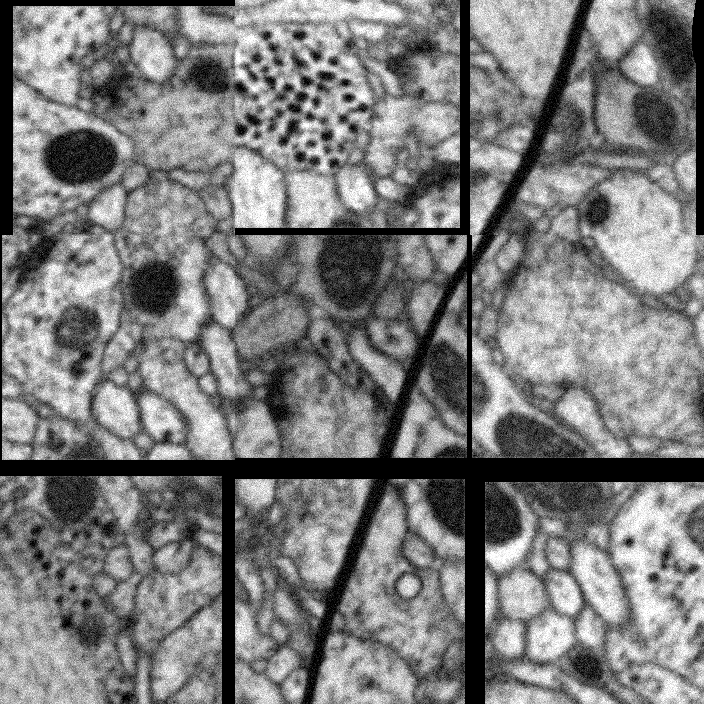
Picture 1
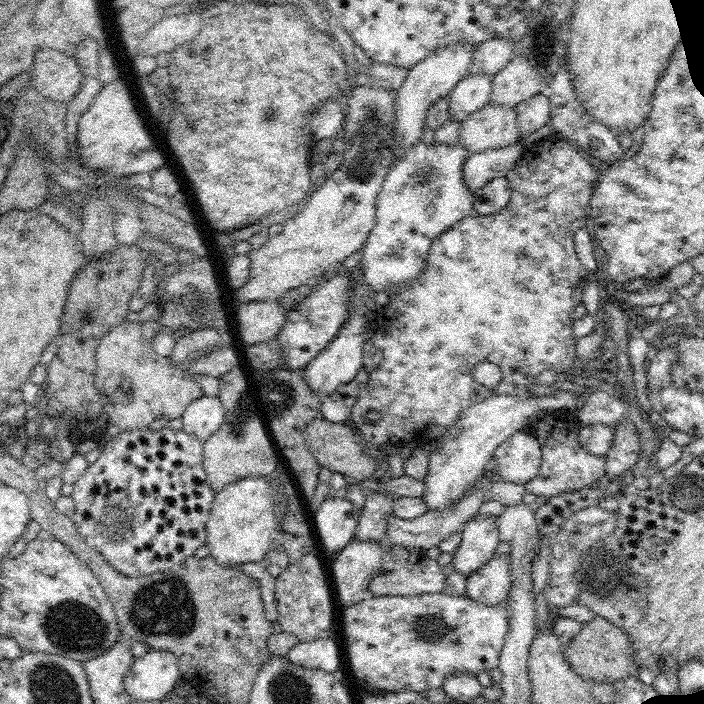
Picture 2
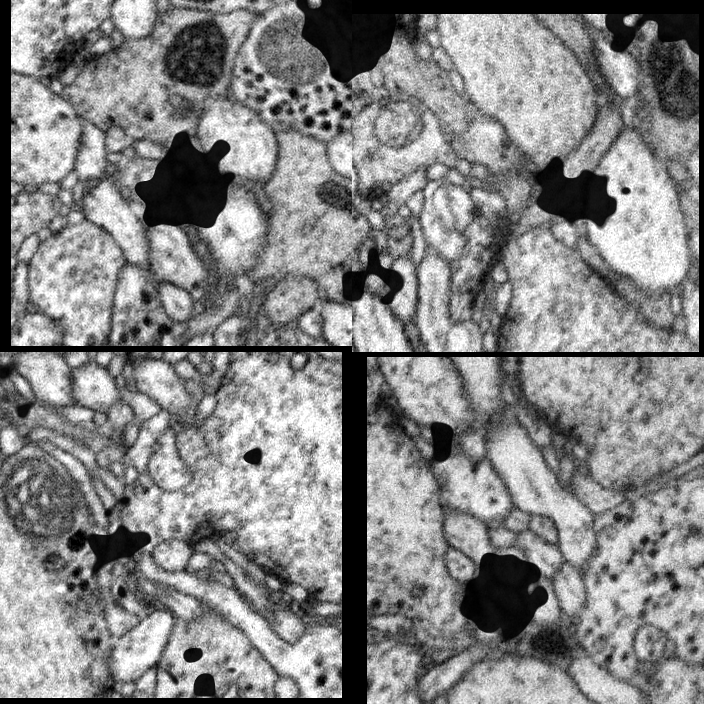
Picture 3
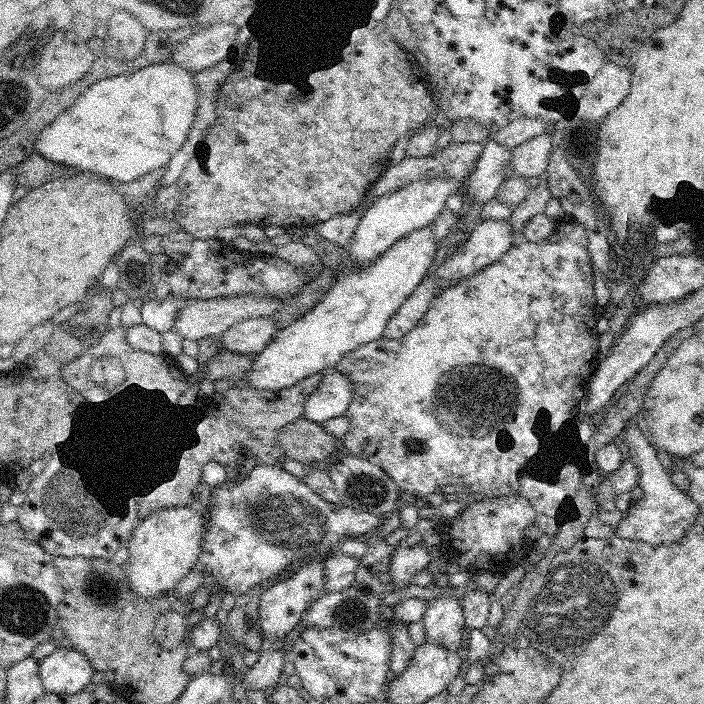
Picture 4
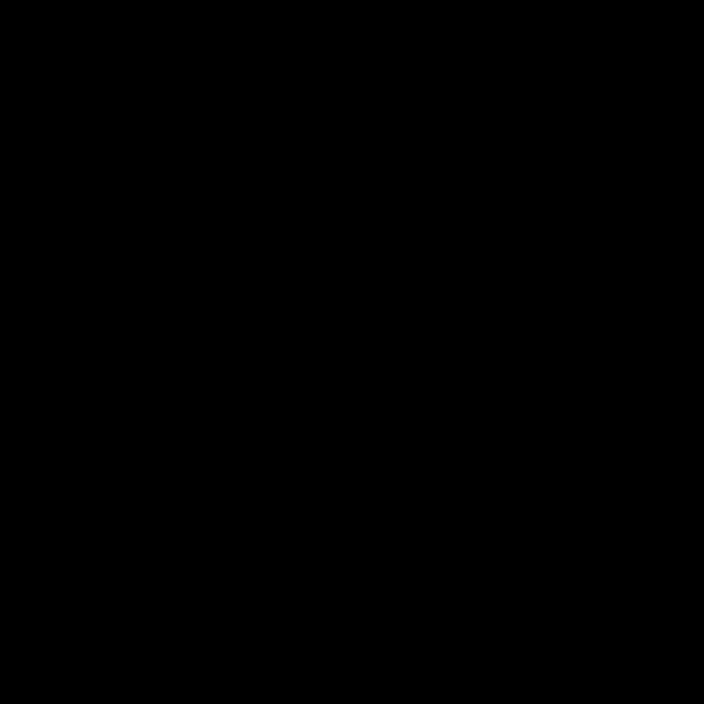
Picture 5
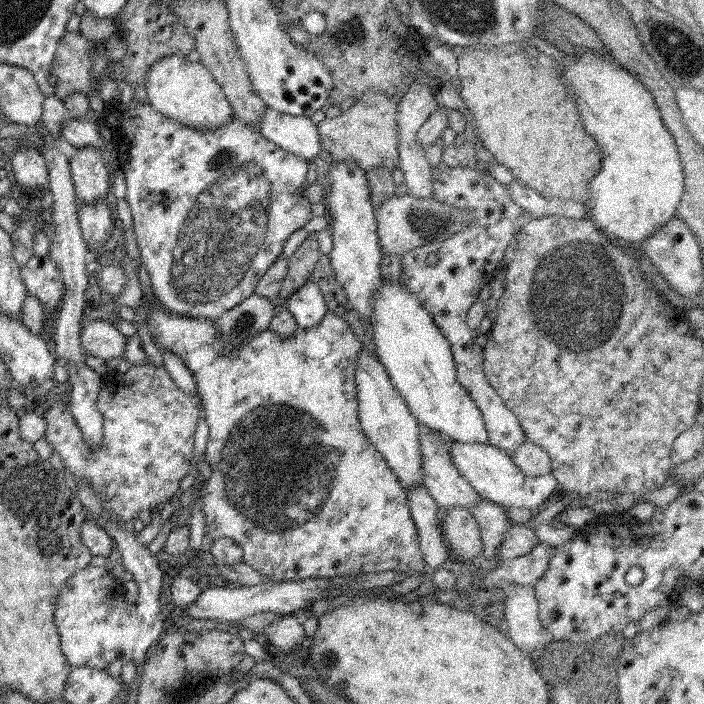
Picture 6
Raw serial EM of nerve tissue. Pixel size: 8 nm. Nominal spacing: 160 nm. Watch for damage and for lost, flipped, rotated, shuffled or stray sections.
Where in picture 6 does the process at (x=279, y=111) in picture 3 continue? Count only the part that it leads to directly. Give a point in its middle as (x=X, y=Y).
(x=287, y=78)

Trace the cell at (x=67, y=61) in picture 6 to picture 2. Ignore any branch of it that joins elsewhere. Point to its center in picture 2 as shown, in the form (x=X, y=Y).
(x=212, y=616)

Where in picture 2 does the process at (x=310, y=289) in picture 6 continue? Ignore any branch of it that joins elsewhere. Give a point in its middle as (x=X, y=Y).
(x=340, y=361)

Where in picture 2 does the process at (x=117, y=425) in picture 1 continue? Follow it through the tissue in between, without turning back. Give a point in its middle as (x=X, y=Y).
(x=491, y=584)

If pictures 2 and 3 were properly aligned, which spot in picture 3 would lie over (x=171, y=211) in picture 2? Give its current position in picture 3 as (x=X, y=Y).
(x=546, y=231)

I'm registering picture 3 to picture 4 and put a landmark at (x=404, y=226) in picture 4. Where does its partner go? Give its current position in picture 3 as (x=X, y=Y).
(x=488, y=441)

